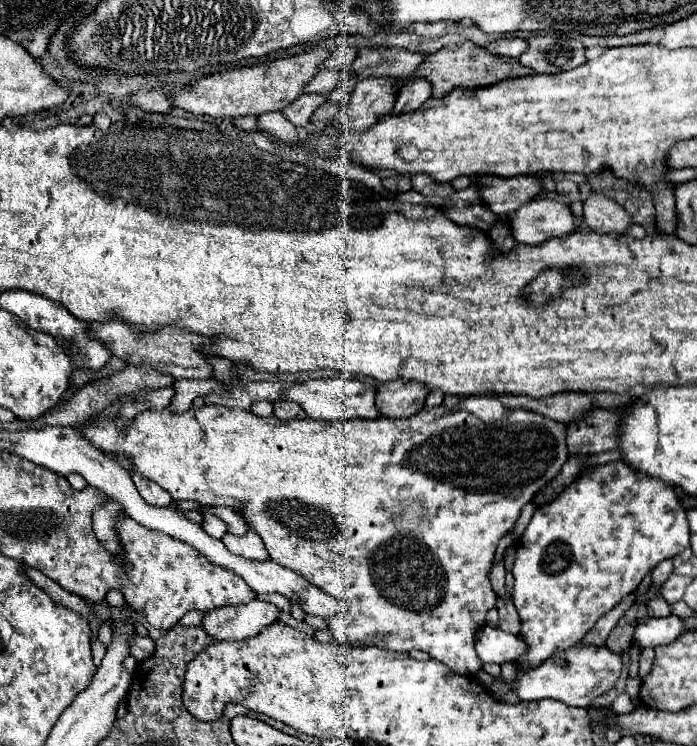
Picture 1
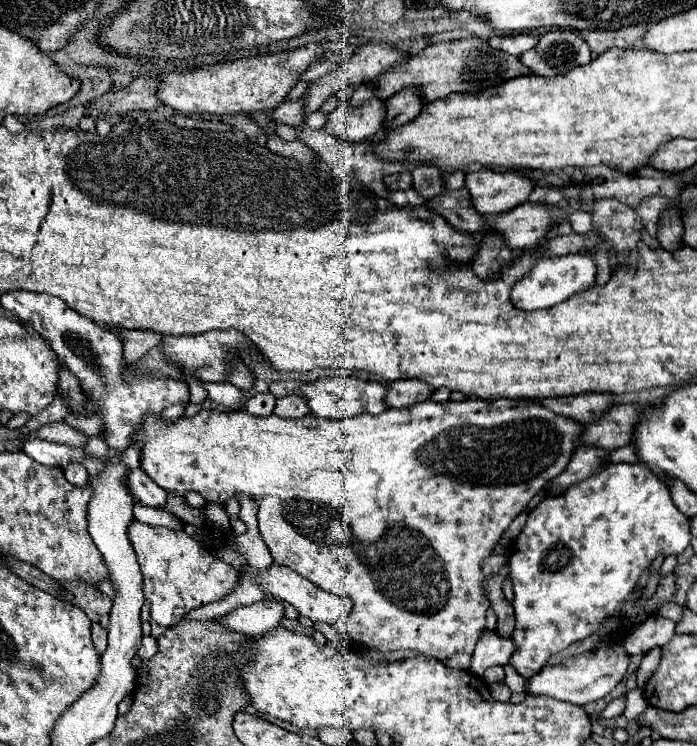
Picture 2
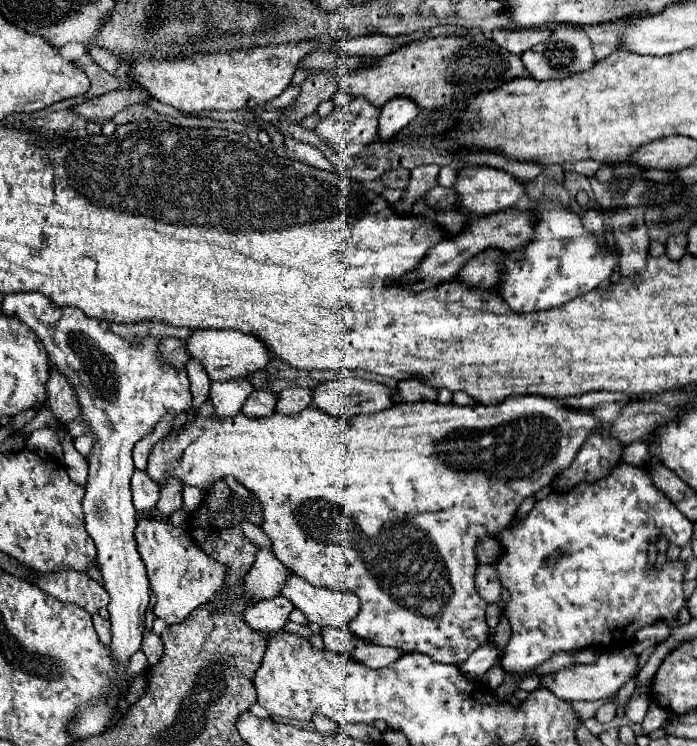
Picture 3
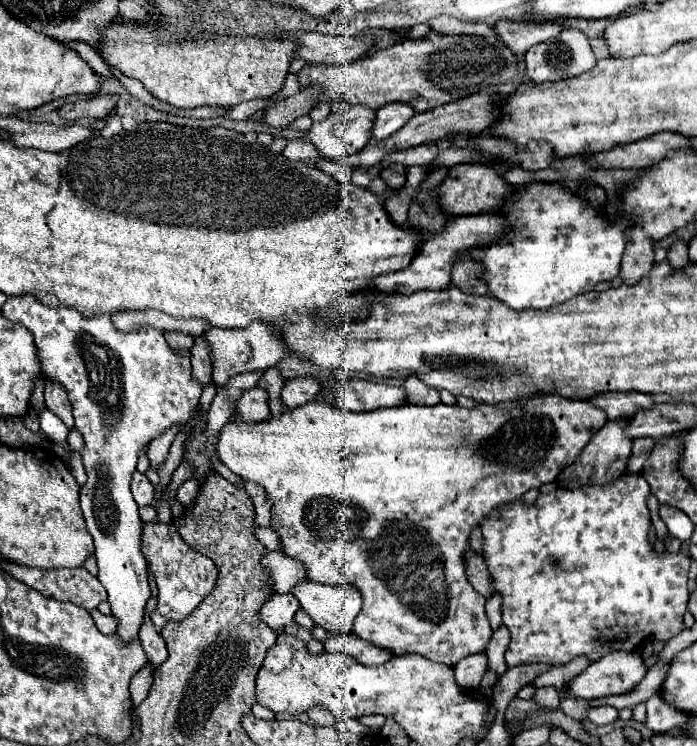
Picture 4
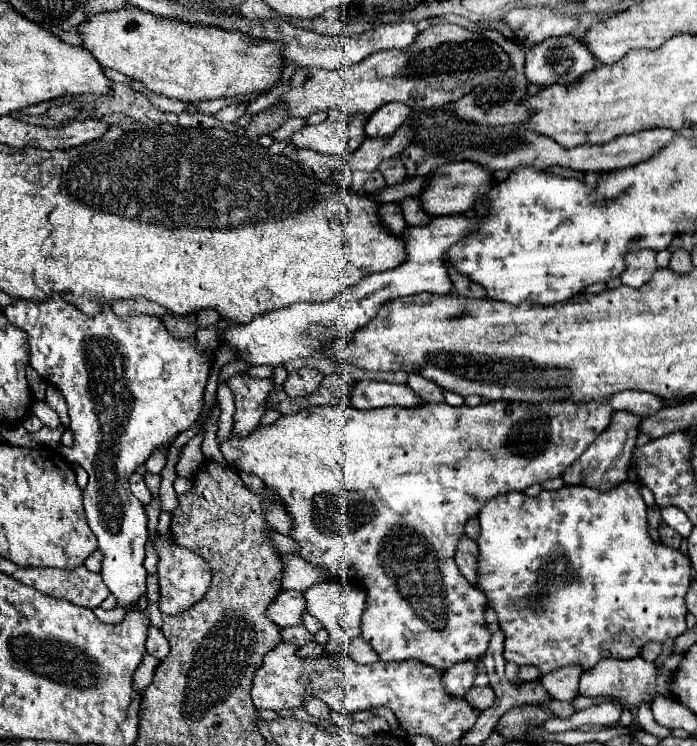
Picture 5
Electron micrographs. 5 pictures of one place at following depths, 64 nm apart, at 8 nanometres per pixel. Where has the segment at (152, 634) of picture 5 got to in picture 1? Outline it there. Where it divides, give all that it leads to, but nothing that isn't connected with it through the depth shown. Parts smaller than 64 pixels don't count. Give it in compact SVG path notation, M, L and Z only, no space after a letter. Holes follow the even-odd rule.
M134 636L130 642L130 656L136 658L136 662L142 662L146 658L150 658L154 654L154 642L150 638L142 638L142 636Z

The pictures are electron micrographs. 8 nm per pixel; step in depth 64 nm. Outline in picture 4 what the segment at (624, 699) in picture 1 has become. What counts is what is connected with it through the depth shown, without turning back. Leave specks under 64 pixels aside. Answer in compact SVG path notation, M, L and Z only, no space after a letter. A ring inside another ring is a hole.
M596 706L588 712L588 720L594 724L612 724L618 720L618 710L614 706Z

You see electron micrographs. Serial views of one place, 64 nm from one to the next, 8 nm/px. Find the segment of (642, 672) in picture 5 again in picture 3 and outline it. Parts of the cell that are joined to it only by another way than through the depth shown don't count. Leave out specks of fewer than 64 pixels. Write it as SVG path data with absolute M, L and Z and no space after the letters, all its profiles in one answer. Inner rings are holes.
M628 648L622 650L604 650L594 664L570 664L558 672L544 674L540 678L540 686L548 688L562 700L578 702L578 700L600 700L616 694L624 682L638 674L638 658L636 654L628 654Z

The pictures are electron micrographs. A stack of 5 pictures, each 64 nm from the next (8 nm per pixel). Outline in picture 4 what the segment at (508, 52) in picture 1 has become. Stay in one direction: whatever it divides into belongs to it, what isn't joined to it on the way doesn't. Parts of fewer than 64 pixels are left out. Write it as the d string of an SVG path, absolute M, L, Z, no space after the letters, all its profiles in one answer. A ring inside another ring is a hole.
M500 20L496 26L496 36L514 52L514 54L524 54L530 46L546 42L554 38L562 26L556 22L510 22L510 20Z

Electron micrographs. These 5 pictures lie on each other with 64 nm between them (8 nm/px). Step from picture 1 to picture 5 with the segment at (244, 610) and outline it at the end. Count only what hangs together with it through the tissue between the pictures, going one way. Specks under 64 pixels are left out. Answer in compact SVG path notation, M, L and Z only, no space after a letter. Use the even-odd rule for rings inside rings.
M296 590L280 592L274 602L268 606L268 618L278 626L296 626L302 624L302 612L304 612L304 596Z

